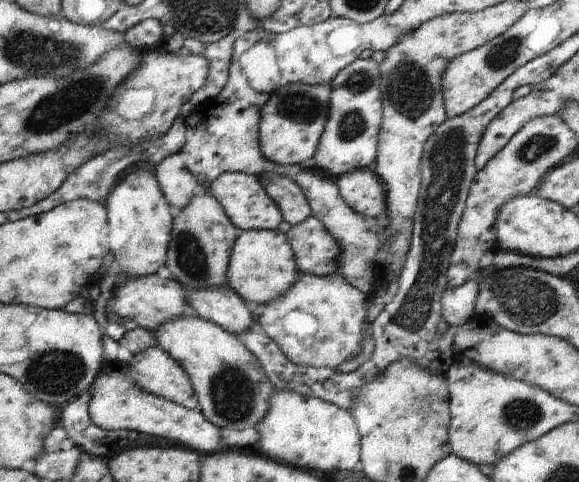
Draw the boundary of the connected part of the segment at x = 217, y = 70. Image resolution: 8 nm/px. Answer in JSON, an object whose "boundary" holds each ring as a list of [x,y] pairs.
{"boundary":[[[227,35],[213,43],[207,43],[204,50],[204,58],[209,60],[208,78],[200,90],[196,90],[189,102],[195,107],[204,104],[208,99],[215,98],[224,90],[228,82],[229,66],[233,53],[233,38]]]}

